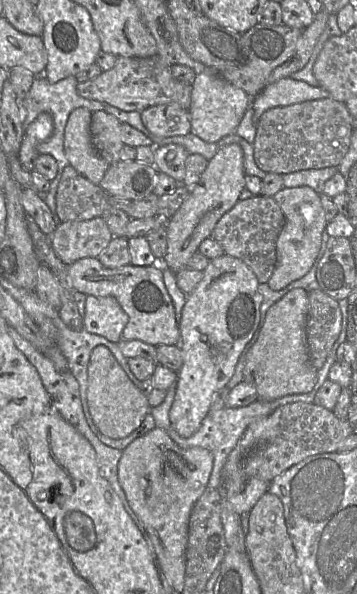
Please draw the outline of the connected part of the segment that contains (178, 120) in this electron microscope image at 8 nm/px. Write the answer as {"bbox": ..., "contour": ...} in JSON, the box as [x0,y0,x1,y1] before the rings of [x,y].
{"bbox":[140,102,191,137],"contour":[[[175,102],[150,106],[140,113],[143,124],[156,137],[173,137],[191,132],[188,110]]]}

